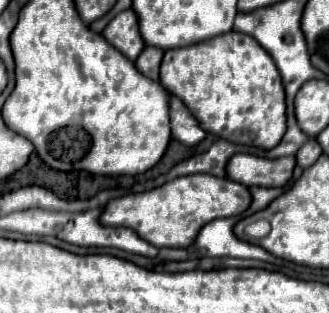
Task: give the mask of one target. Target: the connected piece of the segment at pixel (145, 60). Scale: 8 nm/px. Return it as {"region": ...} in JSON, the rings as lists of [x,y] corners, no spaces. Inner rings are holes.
{"region":[[[146,47],[140,57],[136,59],[136,67],[140,73],[144,73],[146,77],[158,81],[158,69],[160,69],[160,61],[164,57],[164,49],[160,47]]]}

